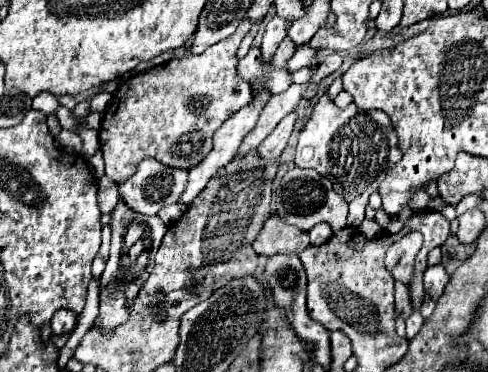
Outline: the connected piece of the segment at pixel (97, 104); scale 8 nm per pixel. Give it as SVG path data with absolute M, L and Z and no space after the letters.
M97 93L95 97L93 97L93 101L91 101L91 111L97 111L97 113L103 113L107 107L109 107L109 103L111 103L111 93Z

